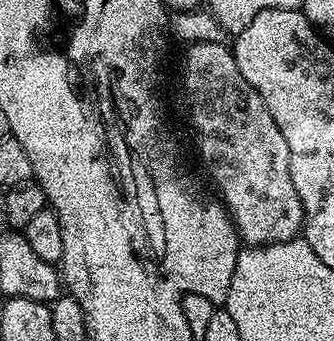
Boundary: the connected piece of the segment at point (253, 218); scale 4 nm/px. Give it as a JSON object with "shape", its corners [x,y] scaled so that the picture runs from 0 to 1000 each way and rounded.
{"shape":[[[575,123],[557,138],[548,158],[548,276],[560,284],[560,323],[572,331],[572,381],[584,390],[584,428],[596,437],[596,463],[608,472],[608,487],[620,496],[620,510],[632,519],[632,534],[647,545],[653,578],[680,610],[680,630],[689,633],[704,680],[716,689],[719,713],[731,724],[760,727],[769,721],[802,721],[832,710],[880,710],[898,695],[907,672],[907,613],[901,587],[889,575],[889,551],[877,551],[877,516],[865,516],[865,428],[853,422],[853,399],[841,399],[841,375],[805,340],[781,282],[751,261],[751,249],[722,223],[722,199],[710,199],[710,176],[701,155],[671,129],[614,129],[611,123]]]}

